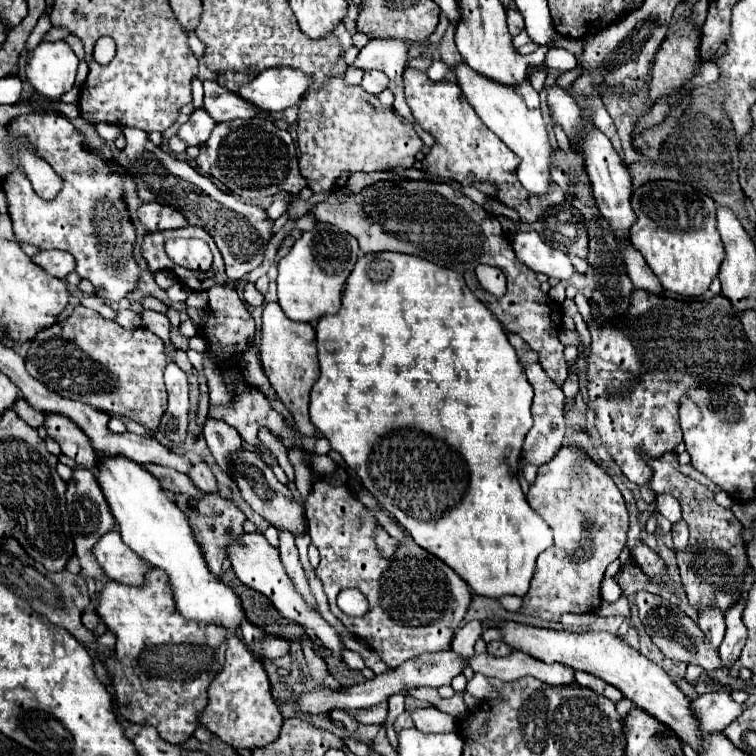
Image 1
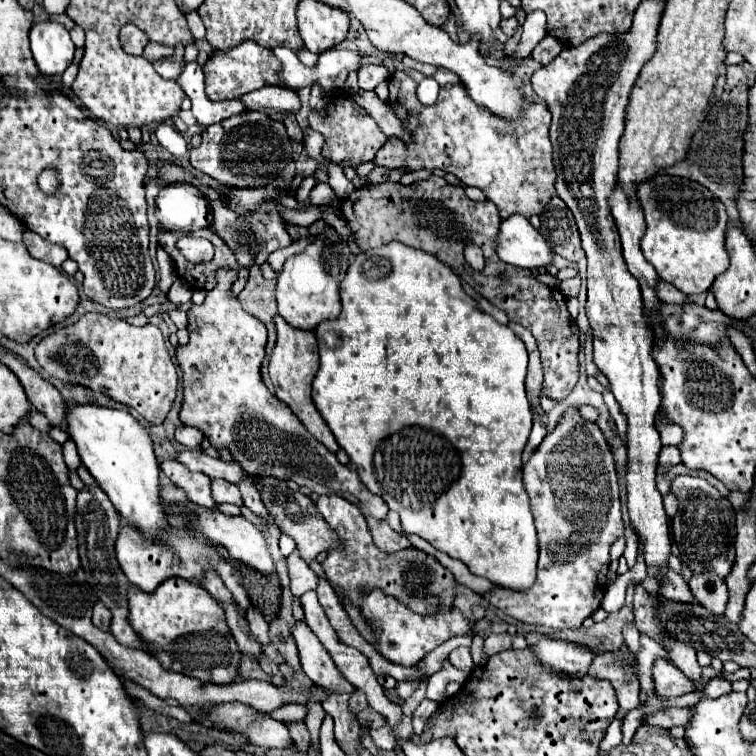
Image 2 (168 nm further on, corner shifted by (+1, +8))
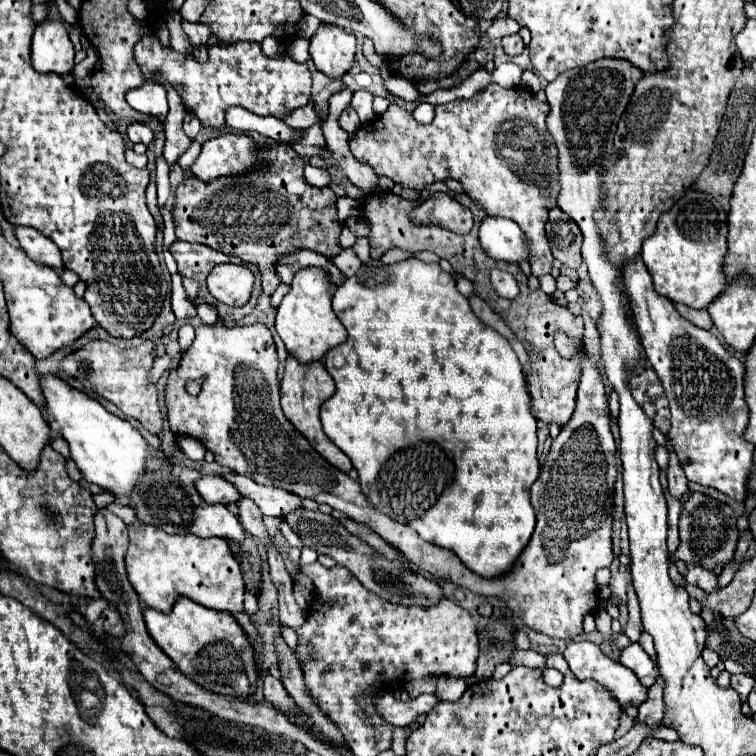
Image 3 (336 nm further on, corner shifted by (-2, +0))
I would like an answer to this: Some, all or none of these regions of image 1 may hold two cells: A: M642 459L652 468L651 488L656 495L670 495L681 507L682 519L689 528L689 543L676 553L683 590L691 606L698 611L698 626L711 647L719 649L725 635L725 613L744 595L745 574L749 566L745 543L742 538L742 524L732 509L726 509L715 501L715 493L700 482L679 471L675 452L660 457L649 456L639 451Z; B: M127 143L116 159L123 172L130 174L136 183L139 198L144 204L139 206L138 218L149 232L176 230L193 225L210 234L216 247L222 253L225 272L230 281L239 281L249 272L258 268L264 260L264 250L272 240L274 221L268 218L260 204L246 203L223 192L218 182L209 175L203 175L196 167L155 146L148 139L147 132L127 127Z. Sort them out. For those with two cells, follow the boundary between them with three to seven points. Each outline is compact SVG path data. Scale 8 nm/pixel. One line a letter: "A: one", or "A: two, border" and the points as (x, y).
A: two, border (698, 611), (706, 606), (716, 606), (724, 613)
B: two, border (144, 203), (157, 202), (169, 204), (177, 209), (189, 224)

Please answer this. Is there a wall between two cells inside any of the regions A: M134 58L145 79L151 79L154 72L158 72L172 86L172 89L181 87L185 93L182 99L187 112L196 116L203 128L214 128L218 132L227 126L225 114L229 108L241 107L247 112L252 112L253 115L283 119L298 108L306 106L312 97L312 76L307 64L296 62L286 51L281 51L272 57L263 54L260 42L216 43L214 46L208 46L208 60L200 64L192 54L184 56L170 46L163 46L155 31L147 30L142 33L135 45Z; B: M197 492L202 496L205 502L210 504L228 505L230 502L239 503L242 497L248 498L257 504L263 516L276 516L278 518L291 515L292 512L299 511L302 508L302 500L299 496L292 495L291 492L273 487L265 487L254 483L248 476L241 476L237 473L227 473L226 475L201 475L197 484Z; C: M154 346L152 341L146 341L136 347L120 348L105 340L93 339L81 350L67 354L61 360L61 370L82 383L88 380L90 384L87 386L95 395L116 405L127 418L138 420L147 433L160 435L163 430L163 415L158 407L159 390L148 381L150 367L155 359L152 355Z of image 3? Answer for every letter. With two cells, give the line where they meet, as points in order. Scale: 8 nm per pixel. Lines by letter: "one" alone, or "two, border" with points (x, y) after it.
A: one
B: two, border (222, 477), (228, 479), (243, 496)
C: one

